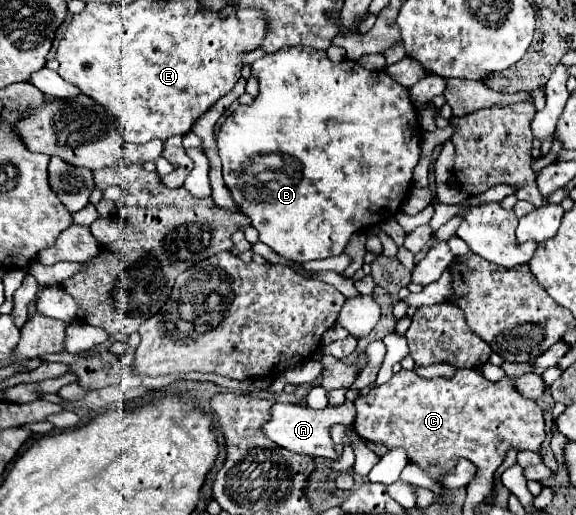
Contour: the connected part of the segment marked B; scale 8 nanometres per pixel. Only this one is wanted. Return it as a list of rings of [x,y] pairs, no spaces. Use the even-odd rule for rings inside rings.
[[[287,46],[275,54],[265,54],[261,60],[253,62],[253,74],[259,78],[259,94],[253,98],[251,104],[237,106],[237,110],[225,118],[225,122],[219,126],[219,132],[217,132],[217,146],[219,146],[219,156],[223,162],[225,186],[229,188],[233,202],[243,210],[243,214],[251,218],[251,226],[259,232],[259,240],[267,244],[269,248],[273,248],[277,254],[293,262],[309,262],[309,260],[339,256],[347,240],[351,238],[351,234],[365,232],[371,226],[377,226],[379,222],[385,222],[387,218],[395,216],[401,210],[401,204],[411,188],[413,168],[417,166],[417,160],[419,160],[421,132],[417,128],[417,114],[409,100],[409,92],[397,82],[393,82],[391,76],[387,76],[385,72],[365,70],[359,62],[353,62],[353,60],[343,60],[335,64],[327,58],[323,50],[311,50],[309,46]],[[267,154],[279,154],[283,164],[279,168],[263,166],[259,170],[259,180],[255,180],[255,158],[267,156]]]

